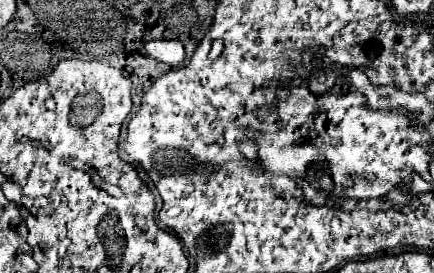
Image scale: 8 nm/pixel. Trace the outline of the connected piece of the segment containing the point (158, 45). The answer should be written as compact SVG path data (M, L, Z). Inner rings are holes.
M157 39L145 43L145 51L155 57L161 63L167 63L171 67L177 67L185 59L185 49L179 41L169 41L169 39Z

